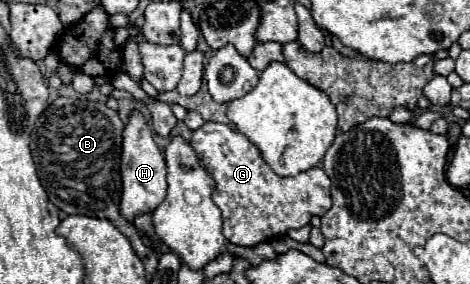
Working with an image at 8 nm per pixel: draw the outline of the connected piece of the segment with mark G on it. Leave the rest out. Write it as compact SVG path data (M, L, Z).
M206 122L192 132L190 144L200 156L202 166L214 176L214 204L222 210L224 236L238 246L256 246L292 228L302 228L312 216L322 216L330 210L330 178L322 168L310 168L294 178L282 178L262 158L260 150L238 130L228 124Z

